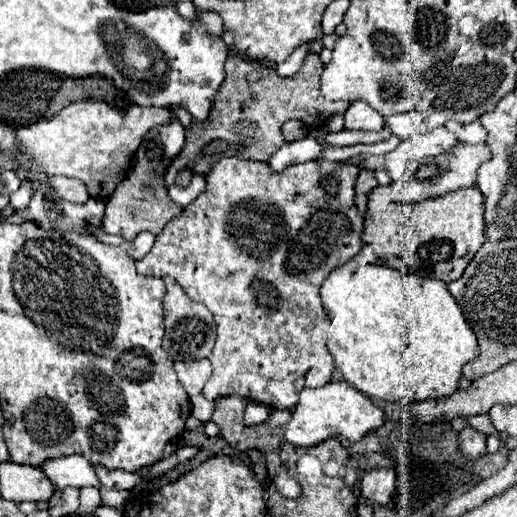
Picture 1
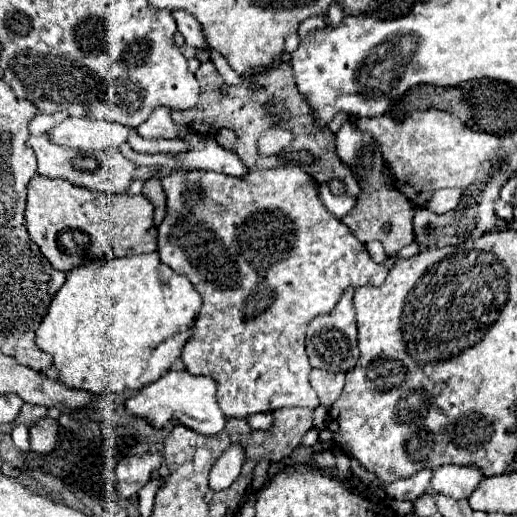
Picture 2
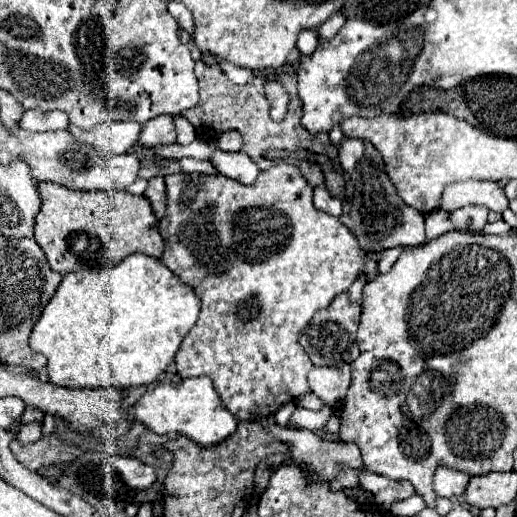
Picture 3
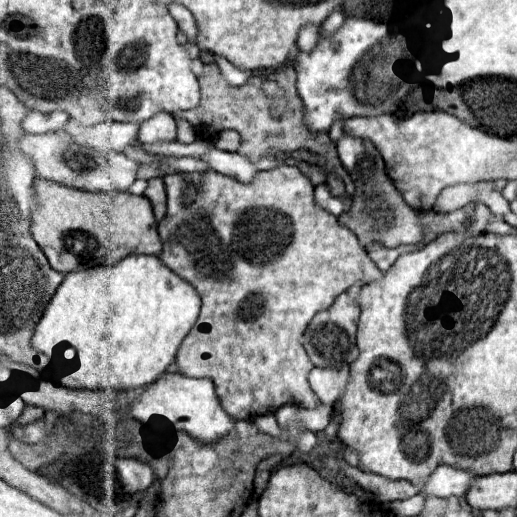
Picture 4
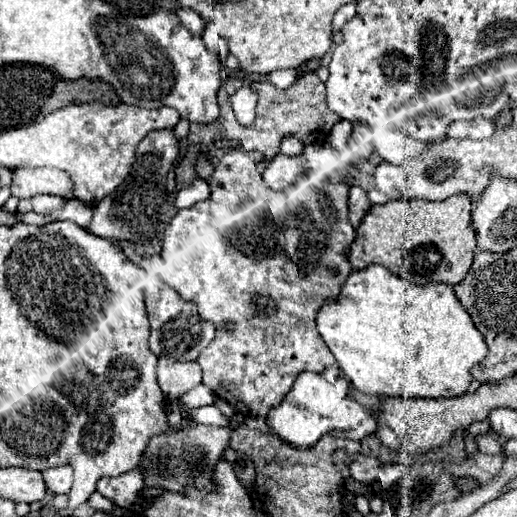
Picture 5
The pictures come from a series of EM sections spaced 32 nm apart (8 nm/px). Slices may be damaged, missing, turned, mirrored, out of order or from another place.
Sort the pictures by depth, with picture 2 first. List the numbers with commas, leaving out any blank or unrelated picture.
2, 1, 4, 3, 5

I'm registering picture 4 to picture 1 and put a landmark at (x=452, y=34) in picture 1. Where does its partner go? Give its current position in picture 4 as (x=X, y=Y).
(x=68, y=44)

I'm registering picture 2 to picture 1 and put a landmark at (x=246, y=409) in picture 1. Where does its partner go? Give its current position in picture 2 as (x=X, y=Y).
(x=274, y=419)

